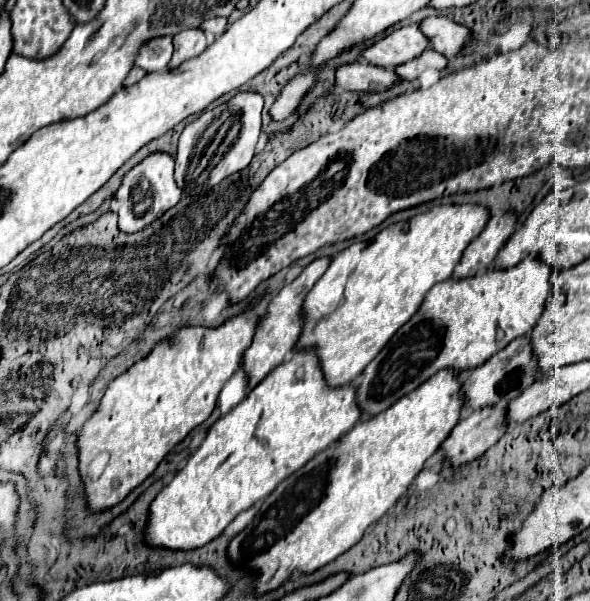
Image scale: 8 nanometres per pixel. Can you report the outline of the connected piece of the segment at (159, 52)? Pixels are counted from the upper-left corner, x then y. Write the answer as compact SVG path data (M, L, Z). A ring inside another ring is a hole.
M157 37L157 39L151 39L149 45L145 45L139 51L139 55L135 59L135 65L145 69L147 73L163 71L163 69L167 69L169 61L171 61L171 55L173 55L171 37Z

